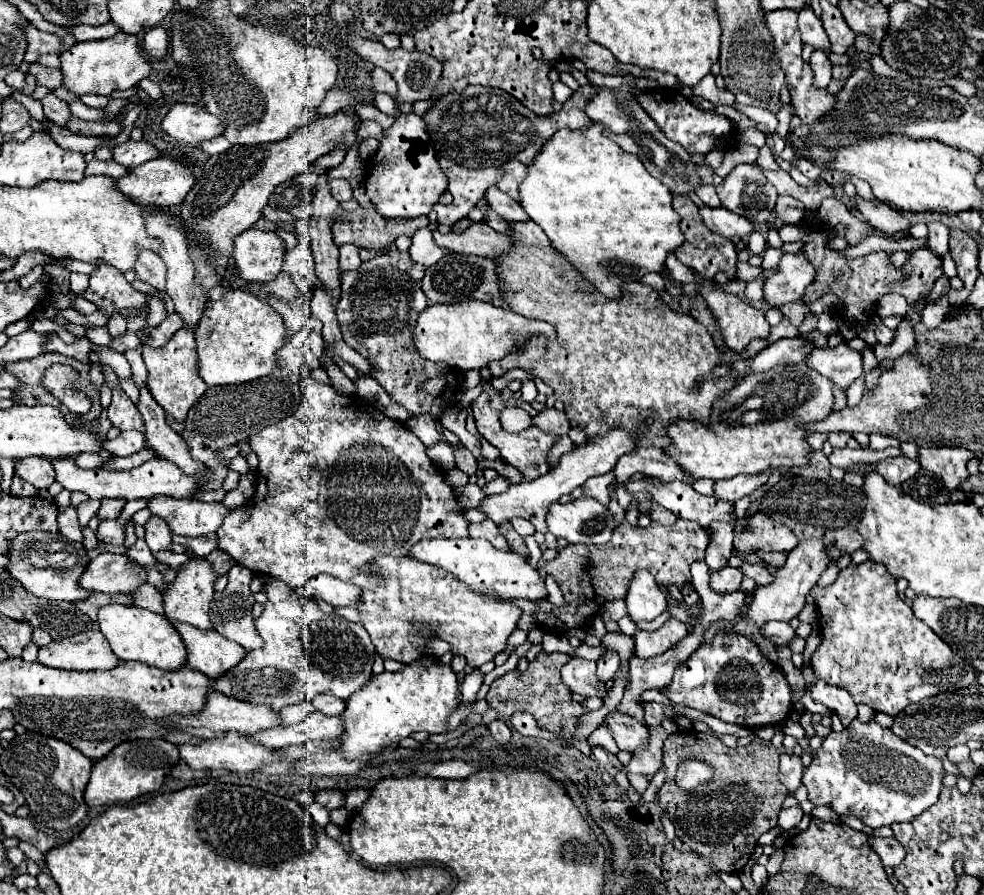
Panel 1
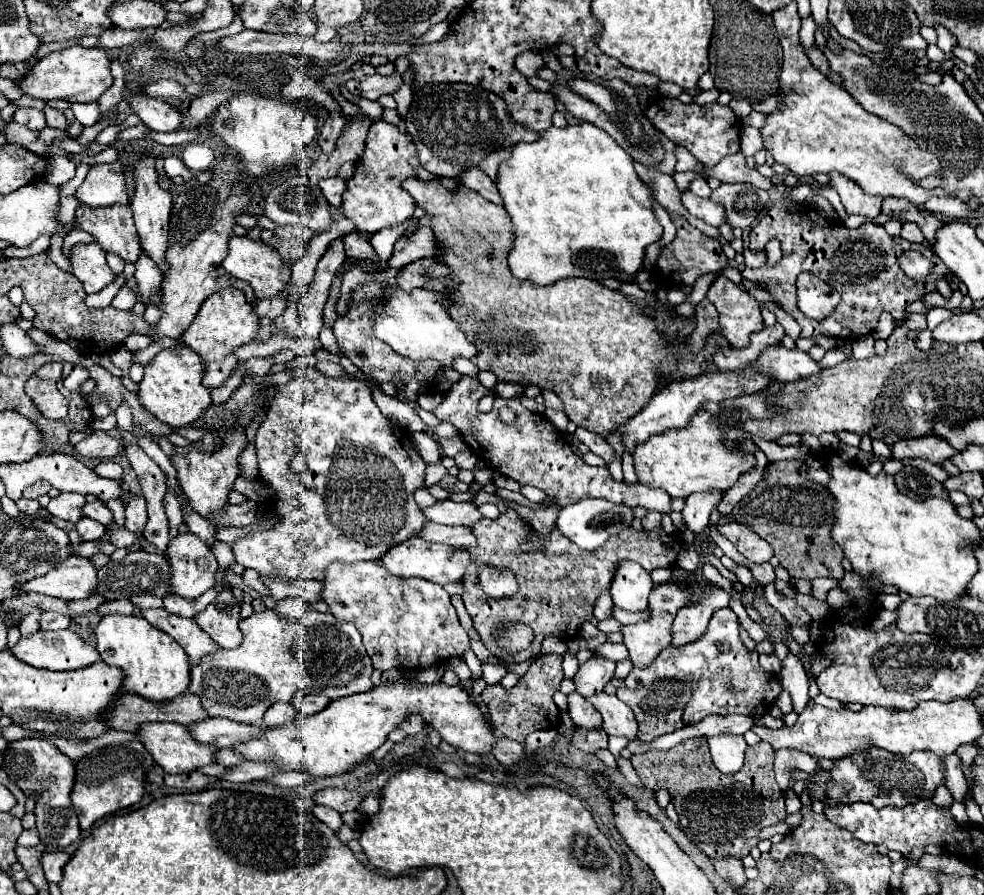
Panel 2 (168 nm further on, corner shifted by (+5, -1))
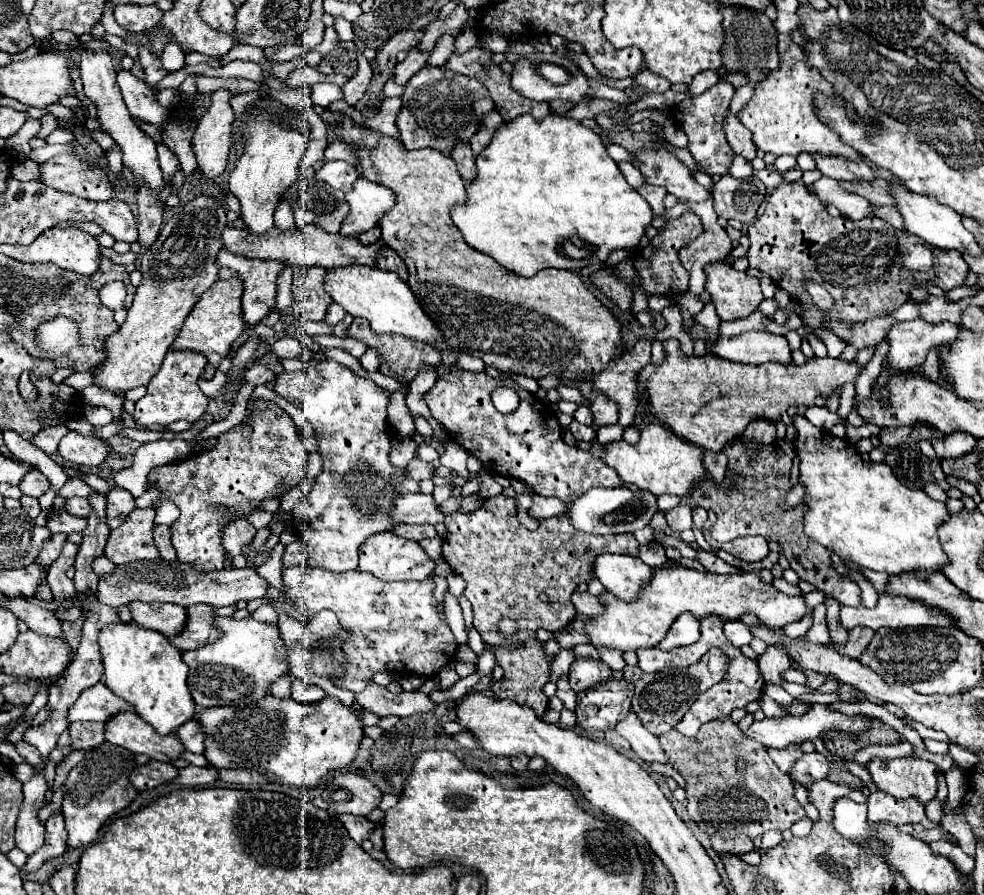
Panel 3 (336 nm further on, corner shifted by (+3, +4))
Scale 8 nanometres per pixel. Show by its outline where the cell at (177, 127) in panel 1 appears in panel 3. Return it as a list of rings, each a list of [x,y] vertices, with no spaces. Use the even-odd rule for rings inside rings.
[[[119,71],[117,83],[121,87],[123,101],[135,119],[153,125],[163,125],[169,119],[169,111],[159,105],[153,89],[147,87],[145,81],[131,75],[131,71]]]

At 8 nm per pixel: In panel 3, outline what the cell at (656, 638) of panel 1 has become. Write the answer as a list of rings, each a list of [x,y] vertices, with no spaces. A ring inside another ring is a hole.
[[[687,567],[655,569],[651,585],[645,589],[643,597],[639,597],[633,603],[619,601],[611,593],[605,593],[603,597],[607,599],[607,613],[601,617],[593,617],[585,629],[591,639],[591,645],[595,647],[605,645],[621,653],[657,647],[657,643],[669,631],[671,623],[683,611],[691,611],[697,617],[715,613],[723,619],[739,619],[743,613],[753,611],[765,625],[773,629],[779,629],[791,621],[799,621],[807,613],[803,597],[789,597],[777,591],[775,587],[765,585],[757,573],[713,575],[713,573],[699,573]]]

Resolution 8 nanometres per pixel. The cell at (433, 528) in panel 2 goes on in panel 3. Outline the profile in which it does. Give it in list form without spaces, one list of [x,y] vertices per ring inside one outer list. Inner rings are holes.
[[[397,525],[393,529],[399,537],[421,541],[421,539],[433,539],[437,537],[437,531],[433,525]]]

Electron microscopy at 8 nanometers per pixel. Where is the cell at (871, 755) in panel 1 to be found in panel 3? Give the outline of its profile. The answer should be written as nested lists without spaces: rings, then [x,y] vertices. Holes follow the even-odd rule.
[[[903,757],[903,759],[881,759],[877,773],[873,773],[873,779],[877,777],[875,787],[881,793],[893,795],[897,799],[915,797],[921,803],[927,803],[935,799],[937,787],[939,787],[939,767],[935,763],[915,759],[915,757]]]

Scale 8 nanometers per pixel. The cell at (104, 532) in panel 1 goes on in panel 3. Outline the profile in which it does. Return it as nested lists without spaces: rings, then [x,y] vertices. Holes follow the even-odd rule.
[[[55,513],[53,521],[47,523],[51,533],[83,533],[87,527],[87,517],[77,517],[71,513]]]

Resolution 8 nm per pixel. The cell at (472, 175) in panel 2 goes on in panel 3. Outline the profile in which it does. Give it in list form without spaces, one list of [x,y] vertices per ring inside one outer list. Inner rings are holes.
[[[459,141],[459,145],[455,145],[455,149],[453,149],[451,157],[455,159],[455,163],[457,163],[457,169],[459,169],[461,177],[463,177],[465,181],[475,181],[477,169],[475,169],[475,155],[473,155],[471,147]]]

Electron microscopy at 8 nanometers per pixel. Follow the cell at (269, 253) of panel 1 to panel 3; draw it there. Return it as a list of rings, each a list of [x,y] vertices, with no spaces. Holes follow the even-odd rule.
[[[229,249],[217,255],[219,267],[229,267],[237,271],[245,283],[243,291],[243,319],[247,325],[259,323],[265,313],[275,305],[277,279],[285,265],[281,261],[263,261],[237,257]]]

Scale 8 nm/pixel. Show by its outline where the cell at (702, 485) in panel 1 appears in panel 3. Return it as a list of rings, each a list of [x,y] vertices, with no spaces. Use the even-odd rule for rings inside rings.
[[[664,494],[657,498],[657,504],[660,510],[668,512],[680,503],[680,498],[671,494]]]

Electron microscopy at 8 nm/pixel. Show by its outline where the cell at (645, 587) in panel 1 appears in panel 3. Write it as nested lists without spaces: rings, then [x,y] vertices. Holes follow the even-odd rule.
[[[599,555],[595,559],[595,577],[621,601],[637,601],[647,583],[651,583],[653,569],[639,557]]]

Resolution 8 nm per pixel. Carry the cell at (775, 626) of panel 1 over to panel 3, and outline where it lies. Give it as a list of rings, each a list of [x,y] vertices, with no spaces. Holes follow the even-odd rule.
[[[725,621],[725,635],[735,647],[743,647],[753,641],[749,625],[745,625],[743,621]]]

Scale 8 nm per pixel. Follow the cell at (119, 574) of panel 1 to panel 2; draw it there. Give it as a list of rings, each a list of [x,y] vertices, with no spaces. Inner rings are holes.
[[[71,556],[59,562],[53,570],[43,576],[37,576],[25,584],[21,584],[23,594],[45,594],[61,600],[87,598],[95,592],[97,570],[87,558]]]

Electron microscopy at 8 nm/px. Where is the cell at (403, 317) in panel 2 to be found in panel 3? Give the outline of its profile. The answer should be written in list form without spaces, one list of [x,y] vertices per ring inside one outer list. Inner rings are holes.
[[[359,265],[337,267],[329,271],[325,279],[325,291],[349,315],[367,319],[375,333],[395,333],[411,341],[423,341],[423,343],[437,343],[443,339],[439,325],[431,321],[431,317],[419,305],[415,293],[411,293],[411,287],[393,271],[369,269]]]

